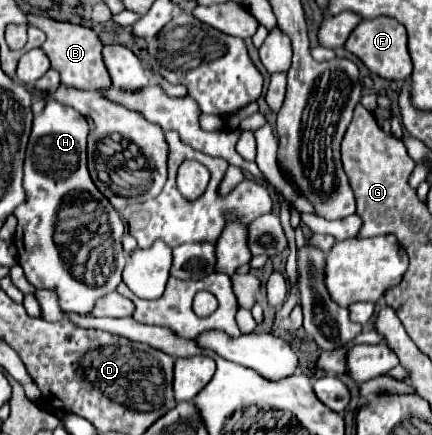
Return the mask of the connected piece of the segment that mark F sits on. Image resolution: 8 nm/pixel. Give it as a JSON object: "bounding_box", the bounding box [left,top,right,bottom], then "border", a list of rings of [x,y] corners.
{"bounding_box":[345,16,411,80],"border":[[[377,16],[371,20],[361,20],[357,24],[357,28],[351,32],[351,36],[347,38],[345,50],[349,50],[351,54],[355,54],[373,74],[387,78],[387,80],[405,80],[411,70],[411,56],[407,52],[407,32],[405,26],[401,22],[397,22],[395,18],[389,16]]]}

